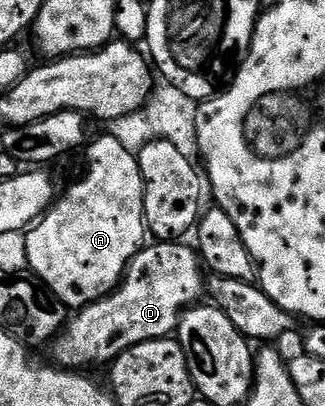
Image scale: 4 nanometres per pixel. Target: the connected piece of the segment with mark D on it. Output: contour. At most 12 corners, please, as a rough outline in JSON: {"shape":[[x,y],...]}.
{"shape":[[184,241],[146,245],[52,343],[70,372],[168,338],[207,290]]}

